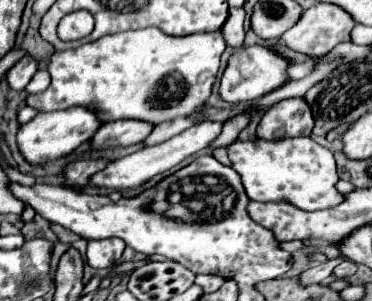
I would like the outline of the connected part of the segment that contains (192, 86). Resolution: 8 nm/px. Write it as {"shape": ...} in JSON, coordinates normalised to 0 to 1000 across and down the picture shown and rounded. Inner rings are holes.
{"shape":[[[395,90],[288,116],[207,163],[148,169],[132,216],[137,282],[116,309],[78,316],[73,349],[105,375],[228,355],[261,382],[266,409],[368,395],[433,415],[470,389],[508,389],[556,349],[599,169],[594,103],[460,123],[417,90]]]}

